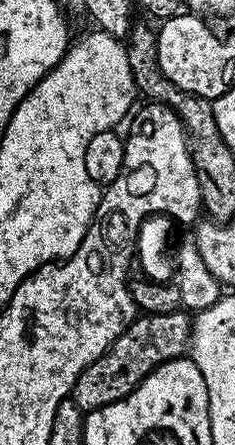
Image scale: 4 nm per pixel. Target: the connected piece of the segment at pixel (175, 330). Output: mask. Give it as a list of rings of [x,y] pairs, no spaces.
[[[183,310],[152,316],[136,315],[135,321],[109,345],[105,354],[81,370],[70,400],[77,402],[85,414],[124,400],[154,368],[170,360],[178,360],[188,351],[192,323],[192,317]]]

